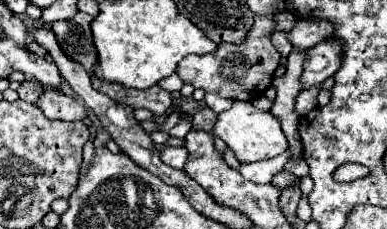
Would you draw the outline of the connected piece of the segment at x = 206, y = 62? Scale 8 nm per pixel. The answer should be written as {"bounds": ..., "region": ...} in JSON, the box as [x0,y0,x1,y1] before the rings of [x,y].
{"bounds":[177,16,279,100],"region":[[[255,16],[253,30],[245,38],[243,44],[219,44],[219,48],[205,56],[185,56],[179,66],[177,74],[185,84],[193,88],[201,88],[211,94],[219,94],[231,100],[253,100],[263,96],[269,88],[275,68],[279,66],[279,52],[271,44],[273,34],[273,16]]]}

